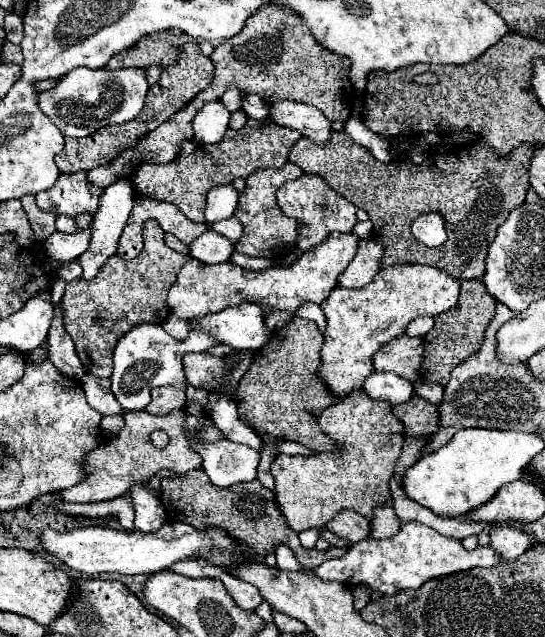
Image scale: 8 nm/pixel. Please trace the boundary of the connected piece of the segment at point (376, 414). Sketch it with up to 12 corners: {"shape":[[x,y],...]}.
{"shape":[[352,391],[318,427],[334,453],[278,455],[276,501],[298,533],[340,509],[370,519],[404,423]]}

